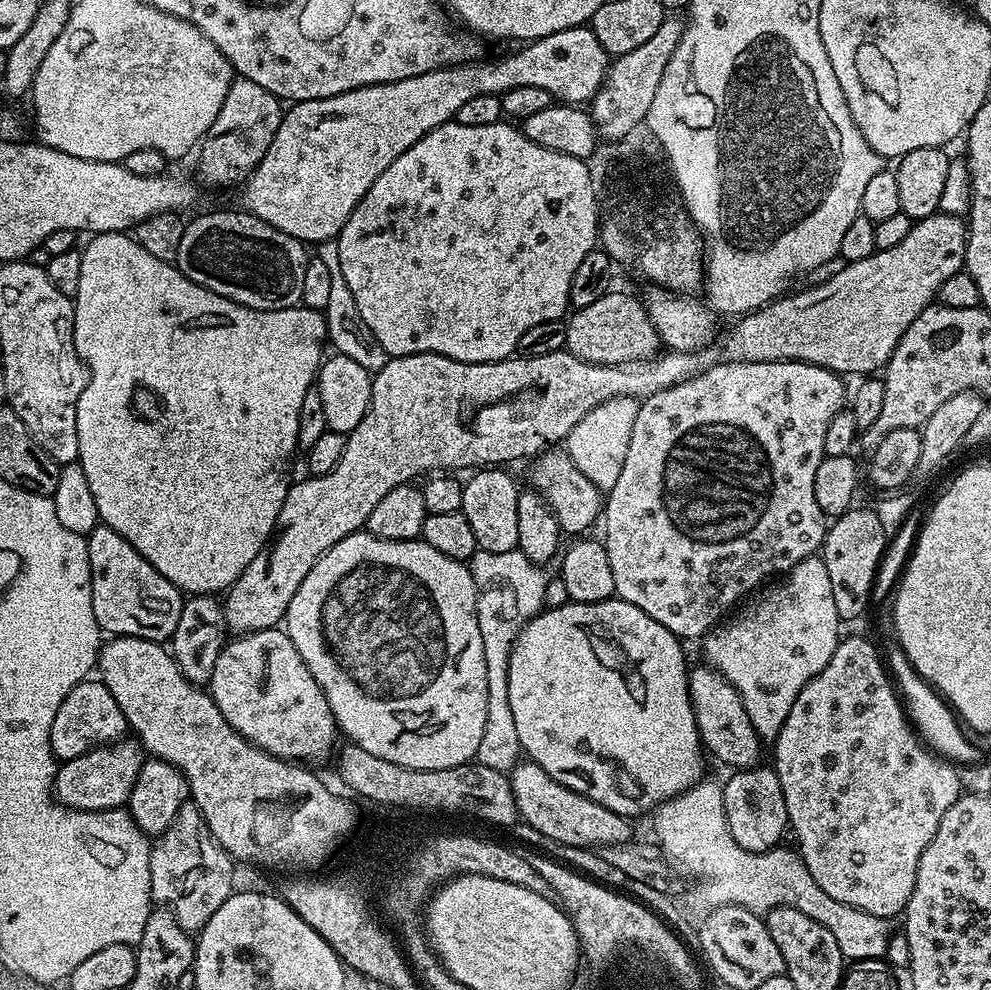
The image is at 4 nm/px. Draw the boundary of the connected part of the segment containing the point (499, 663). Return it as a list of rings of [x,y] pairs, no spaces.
[[[477,549],[470,567],[476,586],[476,617],[482,633],[487,674],[485,732],[474,758],[480,765],[507,773],[516,766],[522,754],[514,714],[510,711],[509,660],[518,634],[543,609],[550,576],[520,549],[505,553]]]

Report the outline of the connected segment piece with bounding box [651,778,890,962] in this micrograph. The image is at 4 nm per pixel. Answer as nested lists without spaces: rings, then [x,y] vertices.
[[[701,778],[693,788],[673,800],[665,800],[651,817],[652,828],[656,831],[655,843],[660,845],[665,858],[679,873],[688,878],[693,876],[700,883],[705,898],[712,900],[713,905],[737,904],[757,914],[766,914],[770,909],[782,906],[800,908],[802,914],[814,918],[814,922],[826,926],[826,930],[834,934],[834,942],[838,942],[838,950],[842,950],[845,961],[887,957],[890,927],[885,917],[866,914],[866,910],[830,898],[830,894],[814,882],[814,874],[806,870],[804,861],[799,858],[788,864],[788,856],[781,850],[742,850],[742,846],[734,842],[734,834],[730,834],[726,822],[721,781],[708,779]]]

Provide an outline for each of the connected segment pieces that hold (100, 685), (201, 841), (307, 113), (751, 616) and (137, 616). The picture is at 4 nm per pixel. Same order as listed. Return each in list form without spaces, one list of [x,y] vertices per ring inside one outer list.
[[[99,678],[81,680],[66,694],[62,706],[58,706],[58,714],[54,714],[54,726],[50,726],[50,746],[57,761],[73,760],[90,750],[111,744],[129,731],[128,720],[118,710],[118,702],[114,702],[114,694],[106,690],[104,681]]]
[[[186,803],[182,810],[170,822],[170,826],[161,834],[155,837],[150,854],[150,890],[152,899],[157,905],[163,906],[174,914],[178,926],[182,926],[189,934],[199,933],[200,929],[210,922],[210,917],[214,915],[214,910],[226,902],[226,898],[231,896],[234,891],[232,885],[232,867],[234,861],[229,856],[228,851],[222,847],[210,834],[198,806],[194,803]]]
[[[588,26],[558,30],[558,34],[538,38],[517,48],[520,48],[517,52],[500,56],[497,60],[481,58],[471,64],[430,70],[398,82],[334,94],[334,98],[295,101],[283,113],[281,125],[265,157],[239,189],[240,200],[244,203],[241,204],[243,211],[251,212],[262,222],[290,234],[305,245],[320,244],[328,239],[331,241],[339,236],[342,226],[346,226],[346,218],[350,218],[354,206],[358,206],[366,190],[374,186],[374,178],[378,178],[378,174],[382,174],[382,170],[386,170],[398,154],[406,154],[418,138],[438,126],[455,121],[459,108],[469,98],[478,94],[501,97],[514,86],[539,86],[551,94],[553,101],[584,106],[594,98],[608,73],[609,54]]]
[[[819,555],[808,556],[783,578],[757,591],[747,603],[721,619],[703,637],[704,656],[708,659],[705,661],[721,672],[732,683],[734,690],[738,690],[742,706],[746,706],[746,714],[750,714],[750,722],[754,722],[754,730],[761,741],[772,742],[782,730],[782,722],[786,722],[786,714],[790,714],[790,706],[794,706],[794,698],[798,698],[802,686],[806,686],[806,682],[810,682],[810,678],[814,678],[814,674],[818,674],[822,666],[834,658],[836,645],[842,639],[840,627],[842,621],[838,606],[834,606],[834,590],[830,586],[826,562]]]
[[[99,523],[86,537],[90,558],[90,586],[94,602],[94,618],[101,633],[112,636],[133,636],[157,642],[171,641],[178,614],[182,614],[185,597],[122,534]]]

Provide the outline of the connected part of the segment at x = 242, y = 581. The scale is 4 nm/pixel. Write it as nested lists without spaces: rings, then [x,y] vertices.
[[[941,211],[936,212],[933,216],[928,216],[924,220],[915,221],[910,234],[906,234],[906,238],[902,238],[902,242],[898,242],[898,246],[881,248],[872,252],[870,258],[862,258],[858,262],[847,262],[843,266],[840,266],[844,268],[838,269],[829,280],[824,280],[821,284],[814,285],[813,288],[804,288],[801,292],[794,293],[793,296],[788,296],[789,294],[781,295],[779,298],[773,300],[772,303],[765,304],[764,307],[757,308],[754,312],[741,315],[737,319],[740,321],[725,336],[723,333],[719,339],[709,344],[707,348],[700,348],[697,352],[664,350],[653,356],[650,360],[635,360],[634,362],[626,362],[625,364],[591,364],[567,350],[555,352],[554,354],[542,354],[541,356],[517,355],[515,358],[495,360],[489,364],[458,362],[454,358],[446,358],[442,354],[434,354],[433,352],[391,357],[386,362],[386,366],[382,366],[382,370],[375,372],[372,377],[370,406],[366,410],[366,414],[362,414],[362,422],[358,422],[358,426],[354,426],[354,430],[347,433],[346,450],[342,450],[342,458],[338,458],[338,466],[334,466],[334,470],[330,470],[326,474],[308,476],[304,478],[301,484],[296,482],[289,487],[286,494],[286,502],[282,502],[282,510],[278,514],[276,531],[268,547],[258,554],[258,558],[254,558],[254,562],[250,562],[250,566],[246,566],[244,573],[234,581],[231,588],[227,589],[226,595],[223,597],[225,625],[231,631],[233,628],[233,633],[236,634],[247,634],[277,627],[283,621],[286,610],[290,606],[290,598],[294,598],[294,590],[298,590],[298,586],[302,586],[302,578],[306,578],[306,574],[310,574],[314,562],[318,562],[318,558],[322,558],[322,554],[326,554],[326,550],[330,550],[330,546],[342,542],[342,538],[361,531],[367,525],[374,506],[378,506],[378,502],[382,502],[382,498],[386,498],[386,494],[390,494],[390,490],[394,490],[398,485],[415,481],[417,479],[415,476],[420,476],[423,472],[426,472],[425,474],[432,474],[437,470],[454,470],[450,468],[476,470],[481,466],[508,466],[511,460],[526,459],[525,461],[527,461],[529,458],[535,458],[549,446],[559,445],[556,444],[559,440],[560,443],[567,441],[570,430],[574,430],[574,426],[578,426],[578,422],[582,422],[582,418],[586,418],[586,414],[590,414],[590,410],[594,410],[594,406],[598,406],[610,398],[618,398],[619,396],[635,396],[637,398],[653,396],[662,390],[673,388],[675,384],[681,384],[690,378],[694,378],[699,372],[705,372],[707,368],[712,368],[715,364],[729,364],[730,362],[801,360],[807,364],[817,364],[823,368],[829,368],[831,372],[837,374],[853,372],[856,378],[863,377],[865,374],[879,373],[884,365],[887,364],[890,354],[894,354],[894,346],[898,346],[902,334],[906,334],[906,330],[910,330],[910,322],[914,322],[914,318],[918,318],[918,314],[922,314],[922,310],[937,299],[942,282],[946,282],[946,278],[952,277],[953,274],[961,272],[964,267],[964,259],[966,258],[967,241],[968,226],[961,217],[951,216]]]

